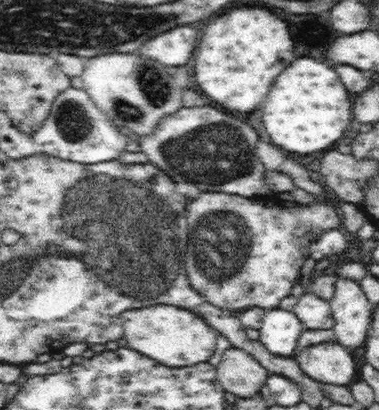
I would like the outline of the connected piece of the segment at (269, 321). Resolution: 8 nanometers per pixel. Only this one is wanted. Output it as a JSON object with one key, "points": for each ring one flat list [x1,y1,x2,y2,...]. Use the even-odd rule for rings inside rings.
{"points":[[270,308,264,313,258,330,260,343,276,357,293,357,299,337,303,334,303,322,295,313,280,308]]}

